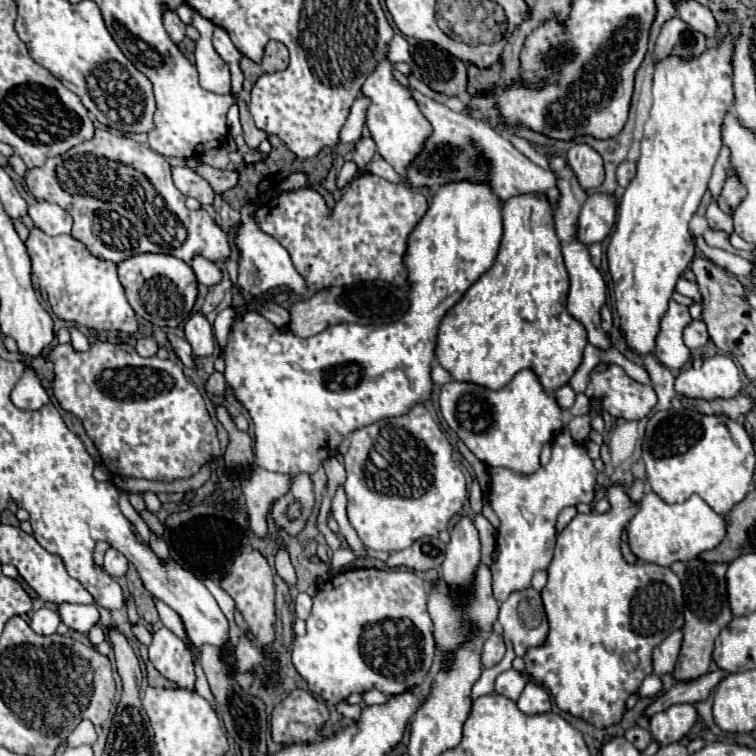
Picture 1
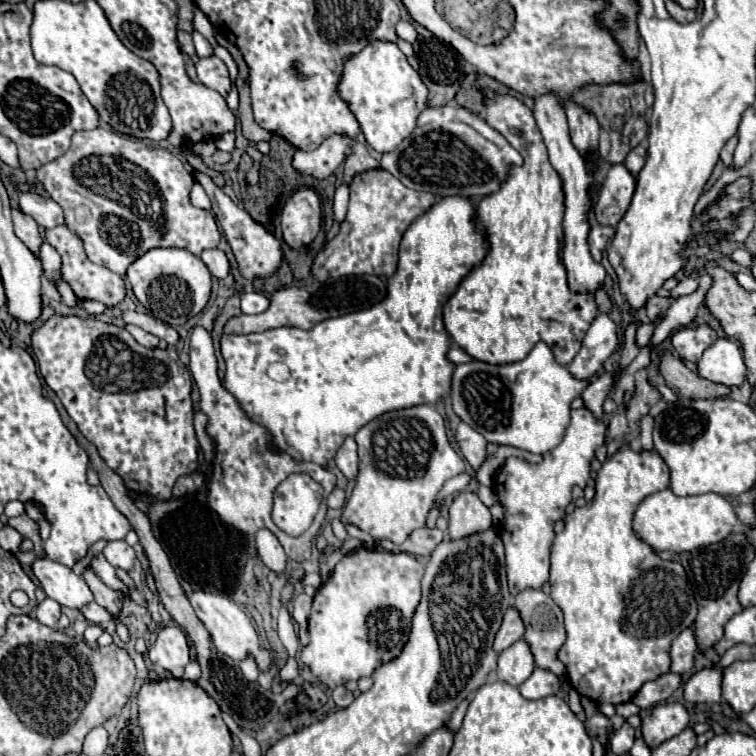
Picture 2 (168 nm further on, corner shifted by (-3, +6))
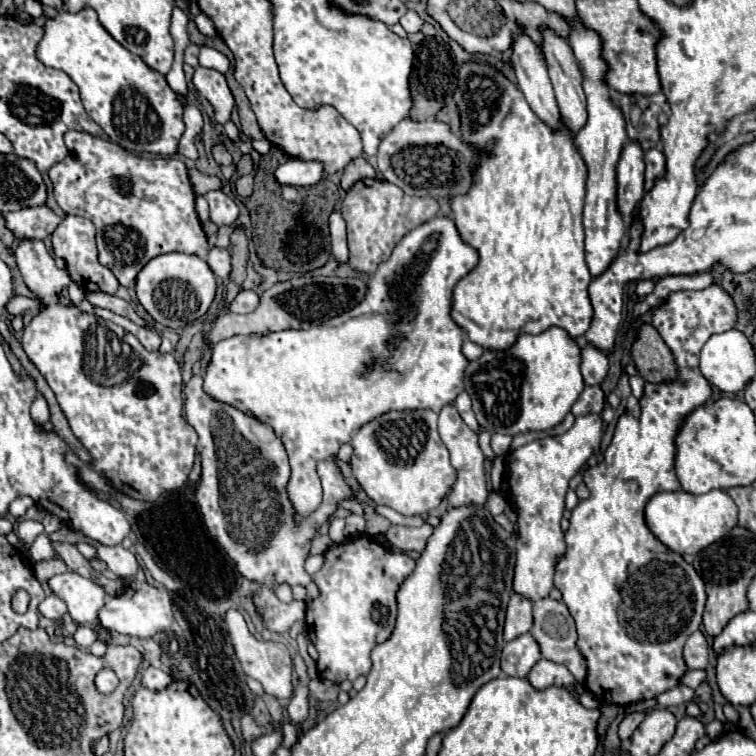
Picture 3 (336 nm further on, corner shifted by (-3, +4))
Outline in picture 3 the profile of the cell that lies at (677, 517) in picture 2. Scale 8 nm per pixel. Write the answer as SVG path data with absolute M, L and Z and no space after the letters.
M683 490L657 492L647 502L645 518L651 532L667 548L671 548L677 554L697 554L711 542L717 542L721 536L725 536L733 526L737 526L737 506L725 490L711 490L699 496Z

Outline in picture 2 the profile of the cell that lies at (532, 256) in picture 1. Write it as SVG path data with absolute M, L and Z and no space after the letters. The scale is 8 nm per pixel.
M495 96L485 100L487 114L485 120L499 130L509 144L521 152L525 164L511 168L507 180L501 184L501 190L489 194L477 204L479 224L485 228L489 238L489 254L481 266L473 268L471 274L459 284L457 292L449 298L443 308L445 330L451 340L461 346L473 360L483 360L485 364L513 364L523 360L531 348L543 340L555 354L555 360L567 366L579 352L581 340L589 330L593 318L597 316L597 304L593 296L571 292L567 286L567 272L561 260L563 244L563 188L559 174L547 160L547 148L543 144L541 132L535 124L531 110L513 96Z

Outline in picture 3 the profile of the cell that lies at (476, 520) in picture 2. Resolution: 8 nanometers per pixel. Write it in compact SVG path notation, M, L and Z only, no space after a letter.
M453 404L443 406L439 412L439 434L445 446L451 454L451 466L457 470L457 480L449 494L451 506L463 506L463 504L485 504L487 502L487 482L485 482L485 456L479 448L477 434L463 422L457 408Z

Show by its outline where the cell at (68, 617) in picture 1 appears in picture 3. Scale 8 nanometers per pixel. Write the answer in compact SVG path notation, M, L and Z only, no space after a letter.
M135 580L135 582L131 582L131 586L127 586L123 590L123 594L107 596L107 604L99 612L99 620L105 628L109 628L113 632L137 636L137 638L153 638L155 634L171 630L173 612L169 606L169 594L165 588L157 588L147 582Z

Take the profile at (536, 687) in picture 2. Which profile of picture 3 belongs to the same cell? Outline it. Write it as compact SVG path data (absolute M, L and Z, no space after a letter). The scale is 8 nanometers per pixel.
M541 658L531 668L527 678L533 684L533 688L537 688L537 690L543 690L543 688L549 688L549 686L571 688L575 684L573 674L565 666L559 666L557 662L551 662L551 660L545 660L545 658Z

